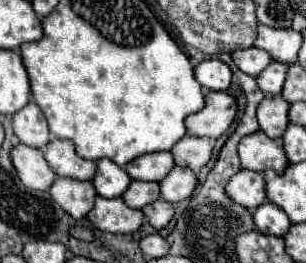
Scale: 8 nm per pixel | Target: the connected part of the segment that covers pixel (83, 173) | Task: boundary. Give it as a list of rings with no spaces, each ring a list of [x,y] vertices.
[[[66,139],[50,141],[44,149],[44,157],[48,165],[54,169],[54,173],[60,177],[92,179],[96,175],[96,161],[88,161],[76,155],[72,141]]]

